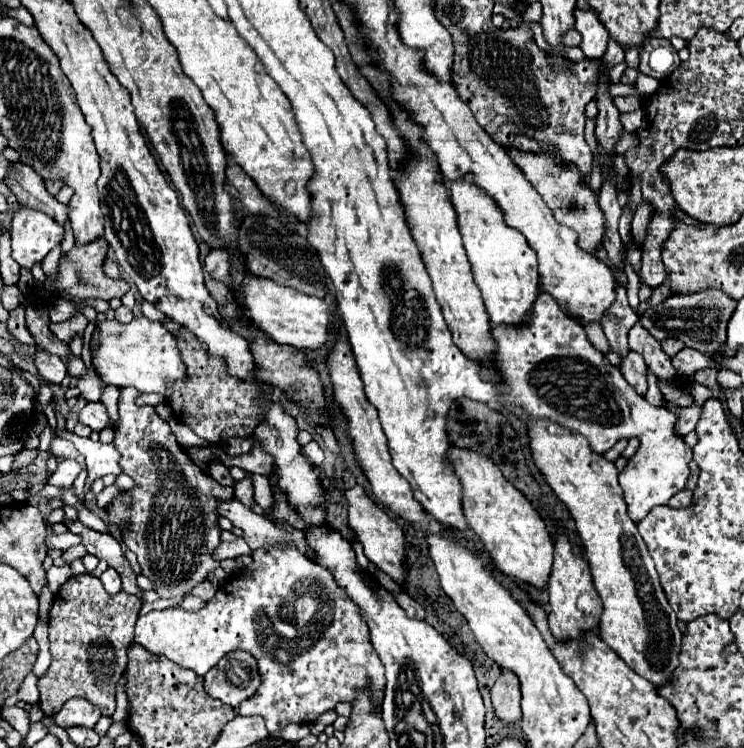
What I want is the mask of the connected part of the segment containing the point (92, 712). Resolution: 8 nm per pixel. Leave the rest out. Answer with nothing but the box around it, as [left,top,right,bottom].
[54,699,102,729]

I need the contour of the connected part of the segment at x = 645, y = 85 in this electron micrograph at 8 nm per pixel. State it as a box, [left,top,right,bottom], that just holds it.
[632,73,660,97]

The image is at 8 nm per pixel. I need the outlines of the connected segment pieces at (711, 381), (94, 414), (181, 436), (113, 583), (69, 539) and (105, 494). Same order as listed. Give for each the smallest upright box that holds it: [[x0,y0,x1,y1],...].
[[694,369,724,401],[80,403,108,431],[169,419,212,447],[100,569,120,595],[44,533,80,551],[96,485,122,509]]

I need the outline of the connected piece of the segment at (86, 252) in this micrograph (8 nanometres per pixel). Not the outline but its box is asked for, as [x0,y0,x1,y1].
[44,239,130,301]

